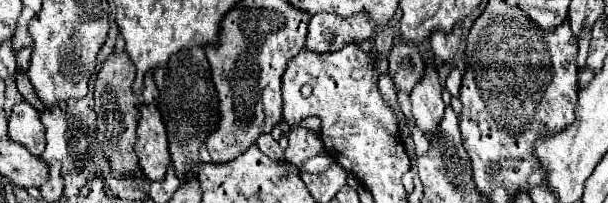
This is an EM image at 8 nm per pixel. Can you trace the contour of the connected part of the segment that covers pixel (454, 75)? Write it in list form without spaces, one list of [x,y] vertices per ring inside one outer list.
[[[453,69],[453,71],[449,73],[447,81],[445,81],[445,89],[447,89],[451,95],[459,95],[459,93],[461,93],[461,79],[463,79],[461,71],[459,71],[459,69]]]

